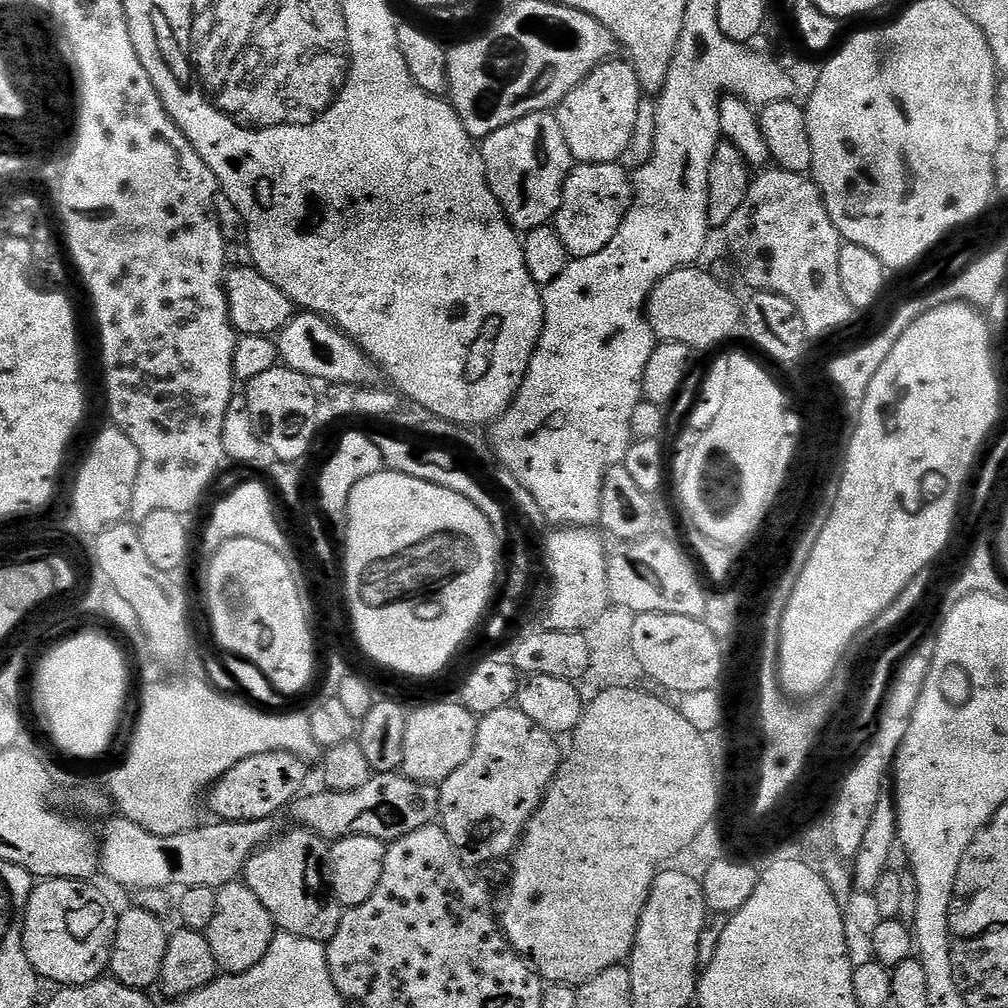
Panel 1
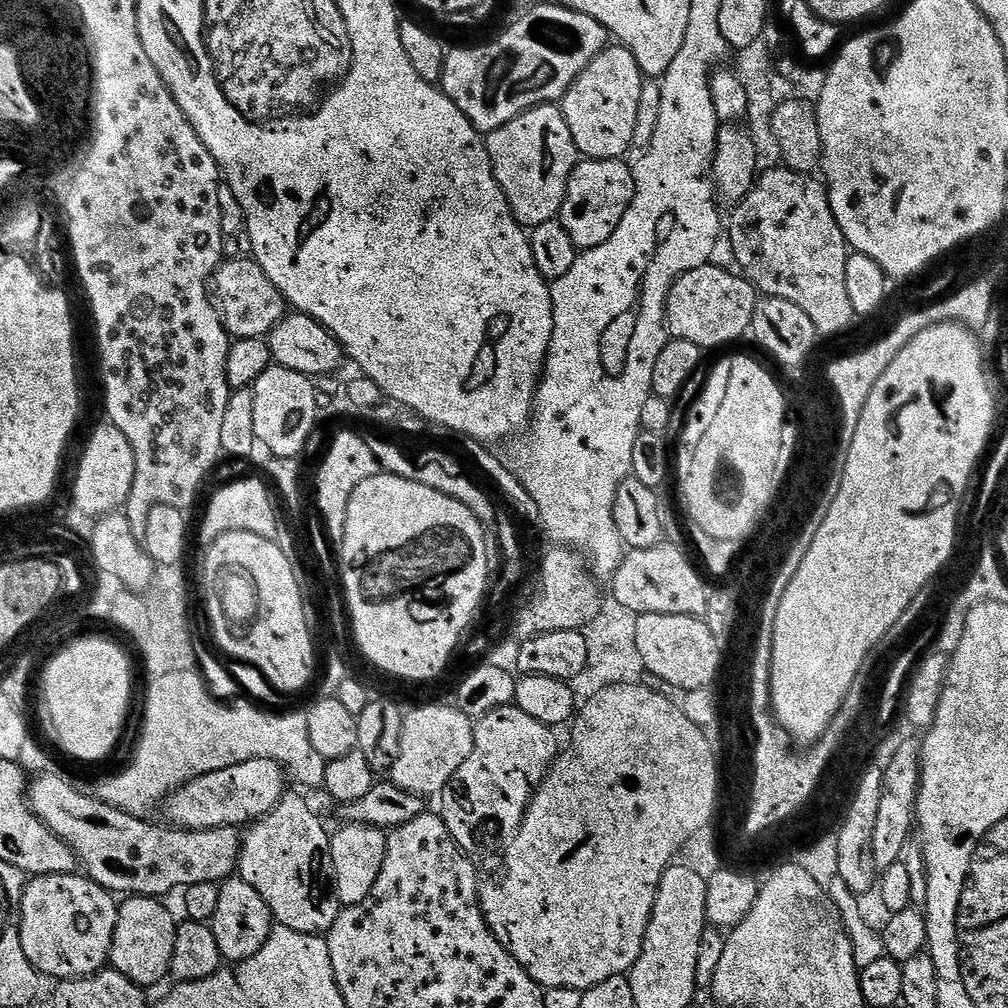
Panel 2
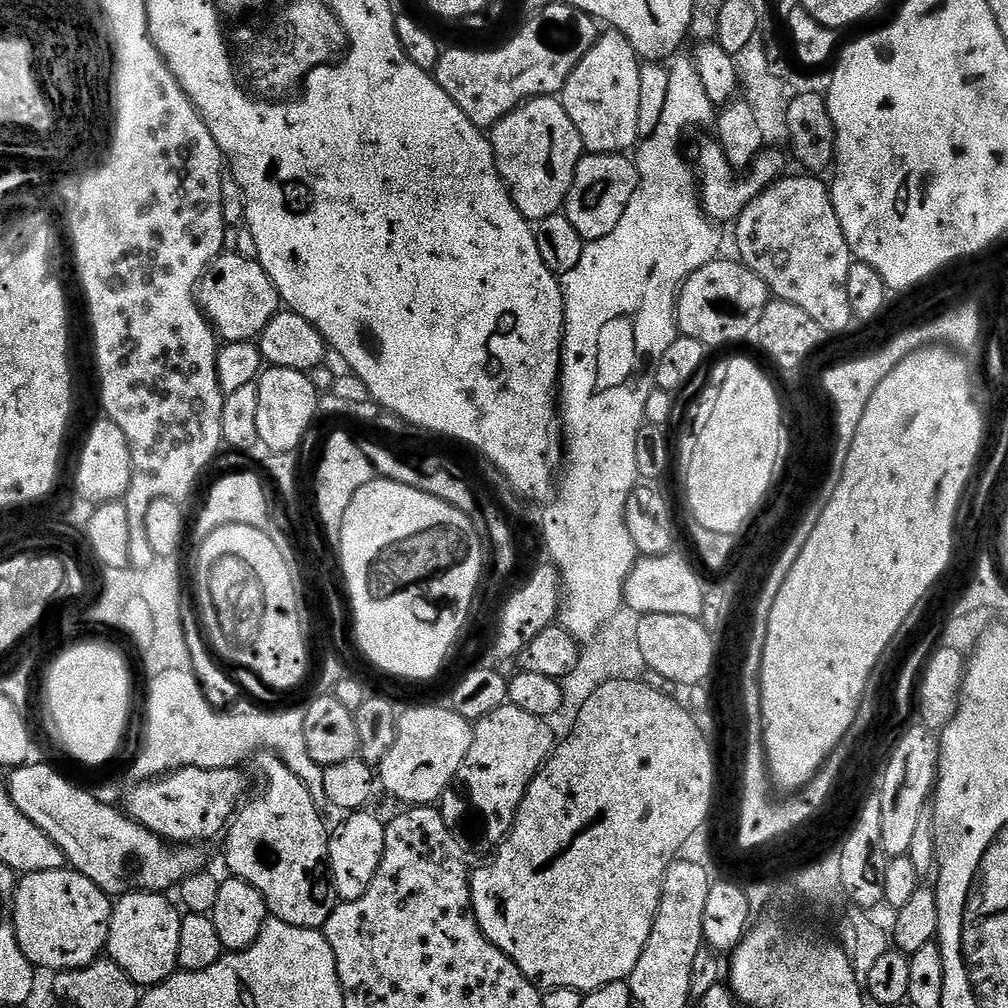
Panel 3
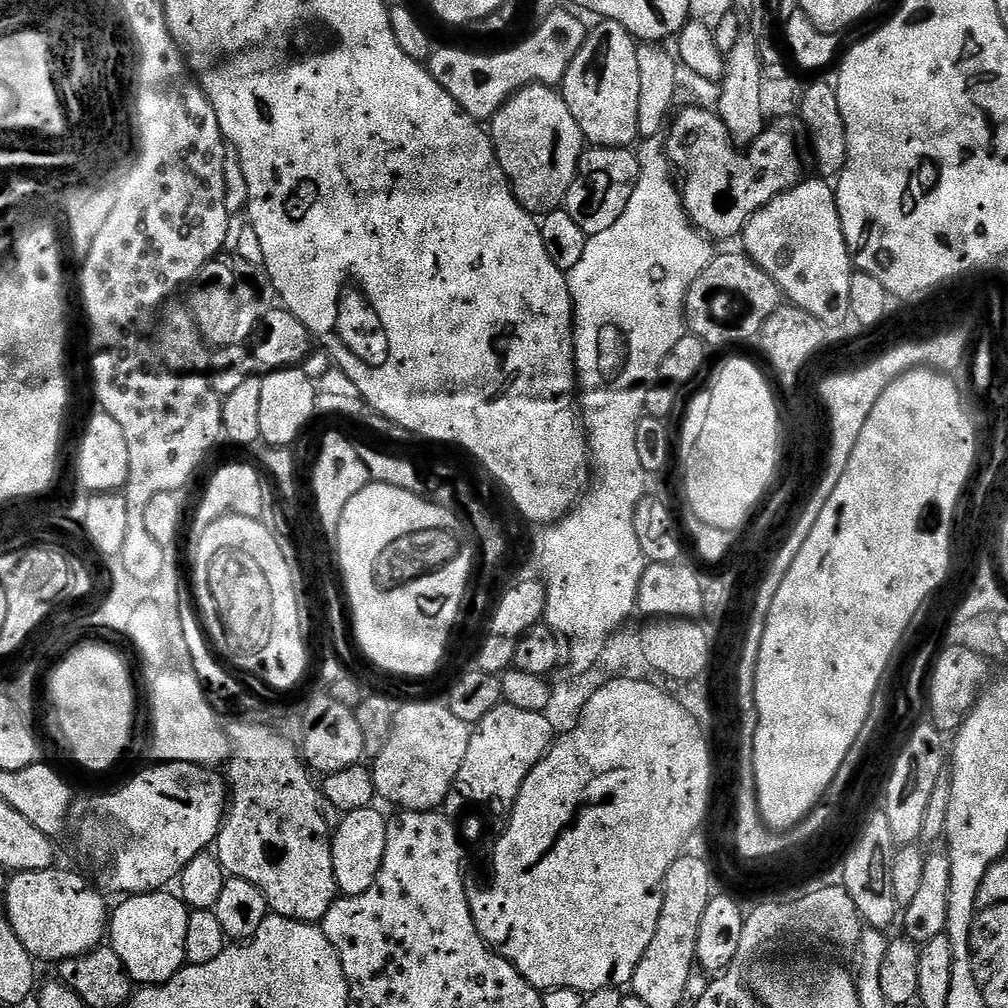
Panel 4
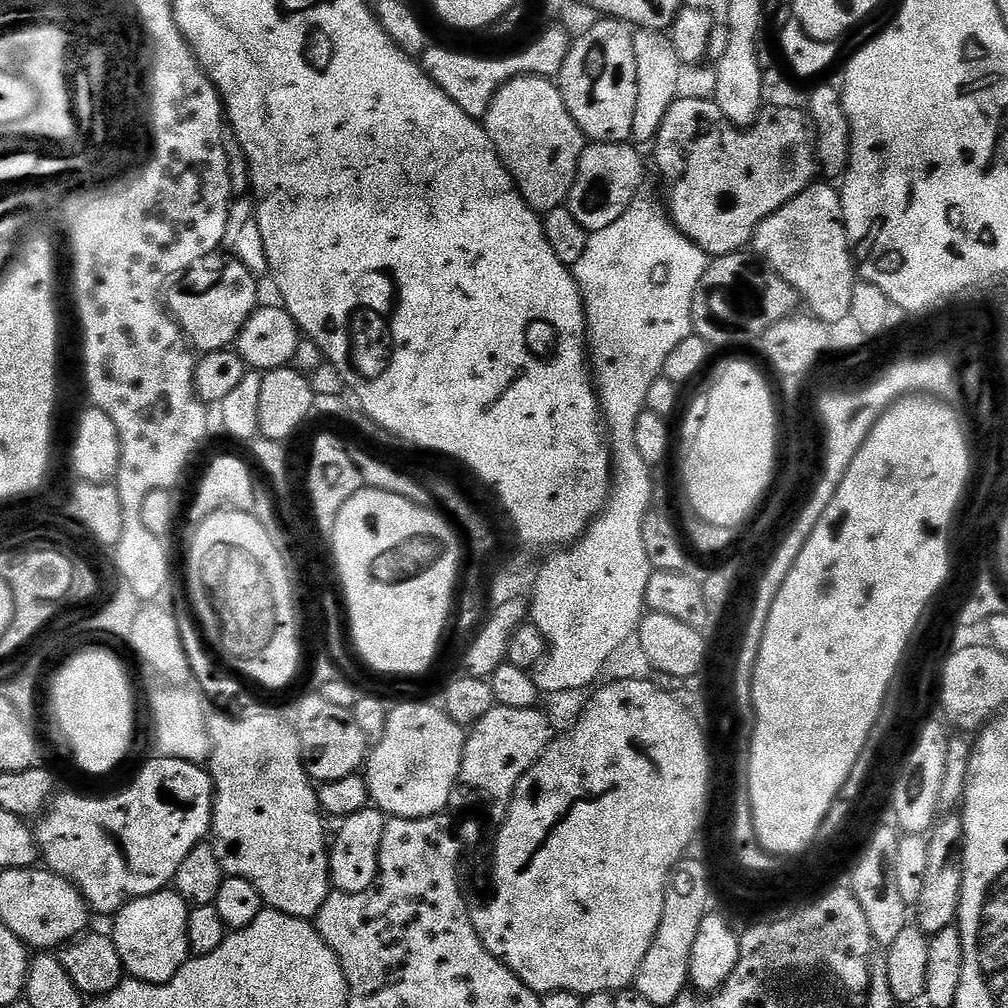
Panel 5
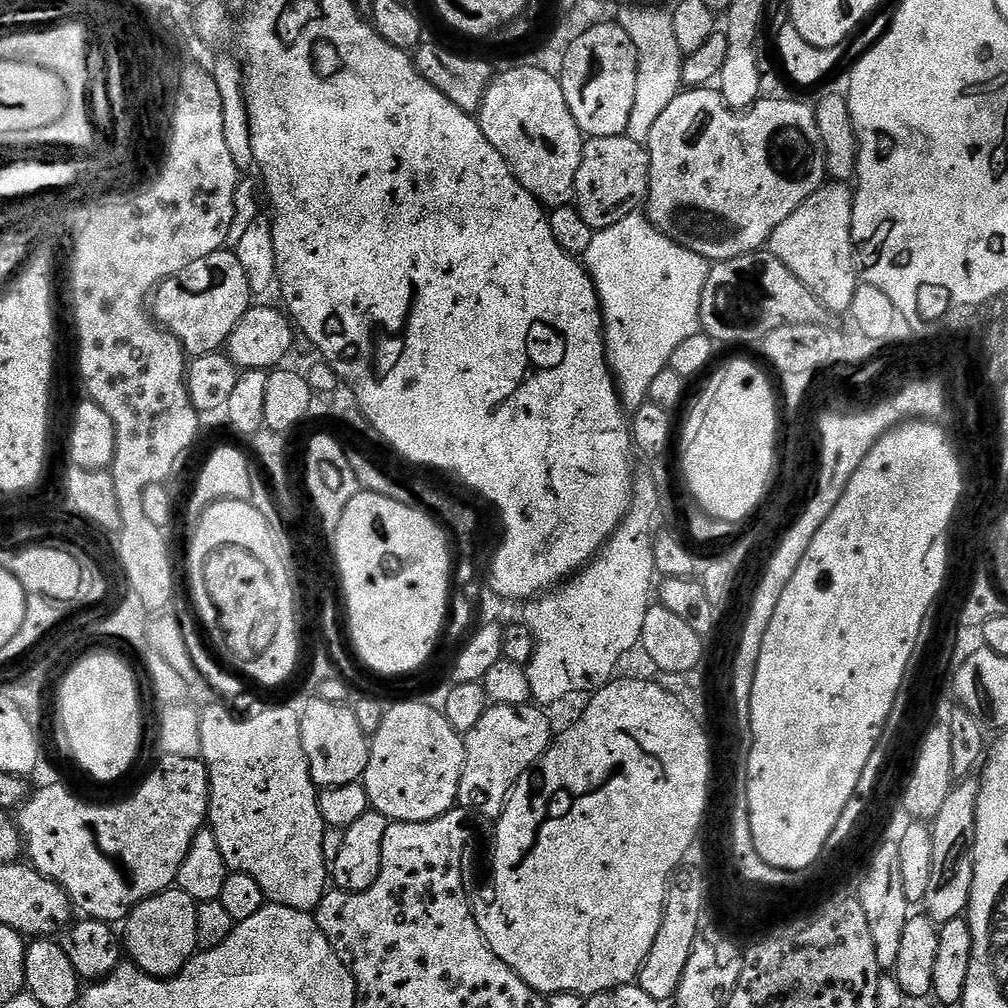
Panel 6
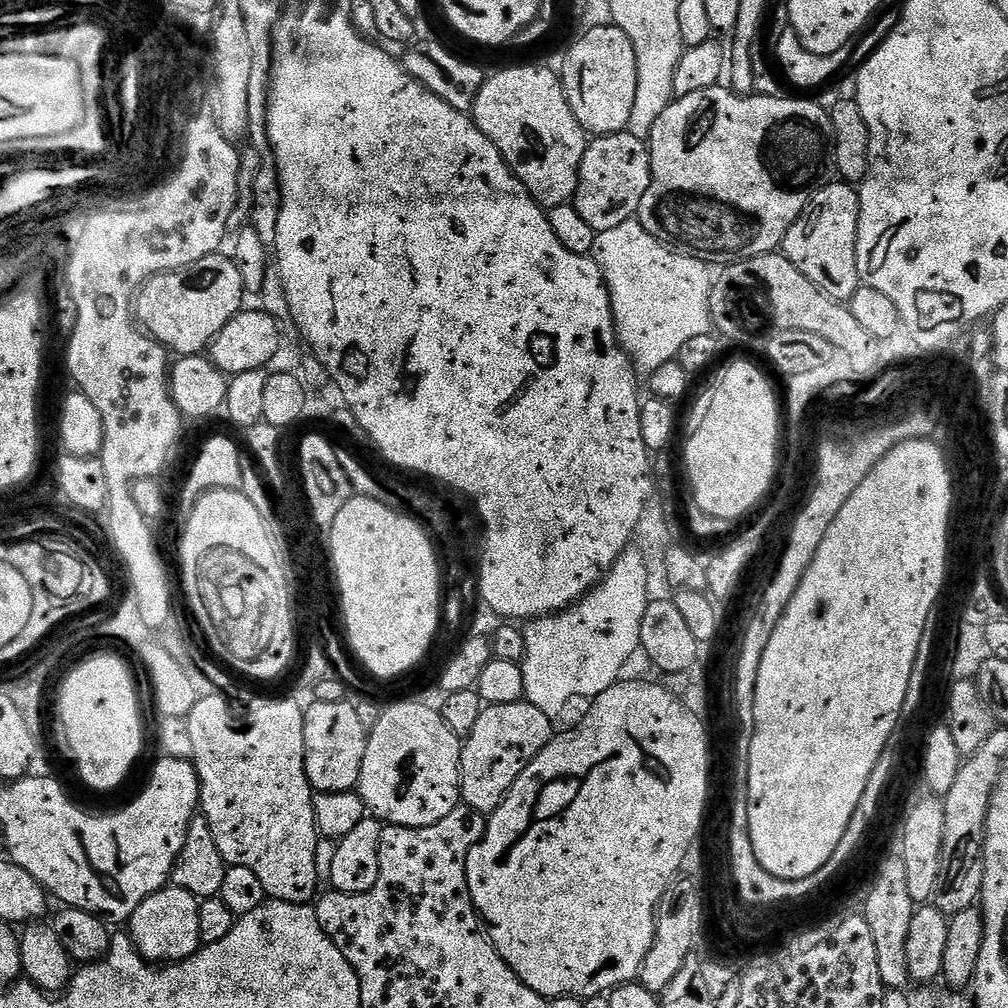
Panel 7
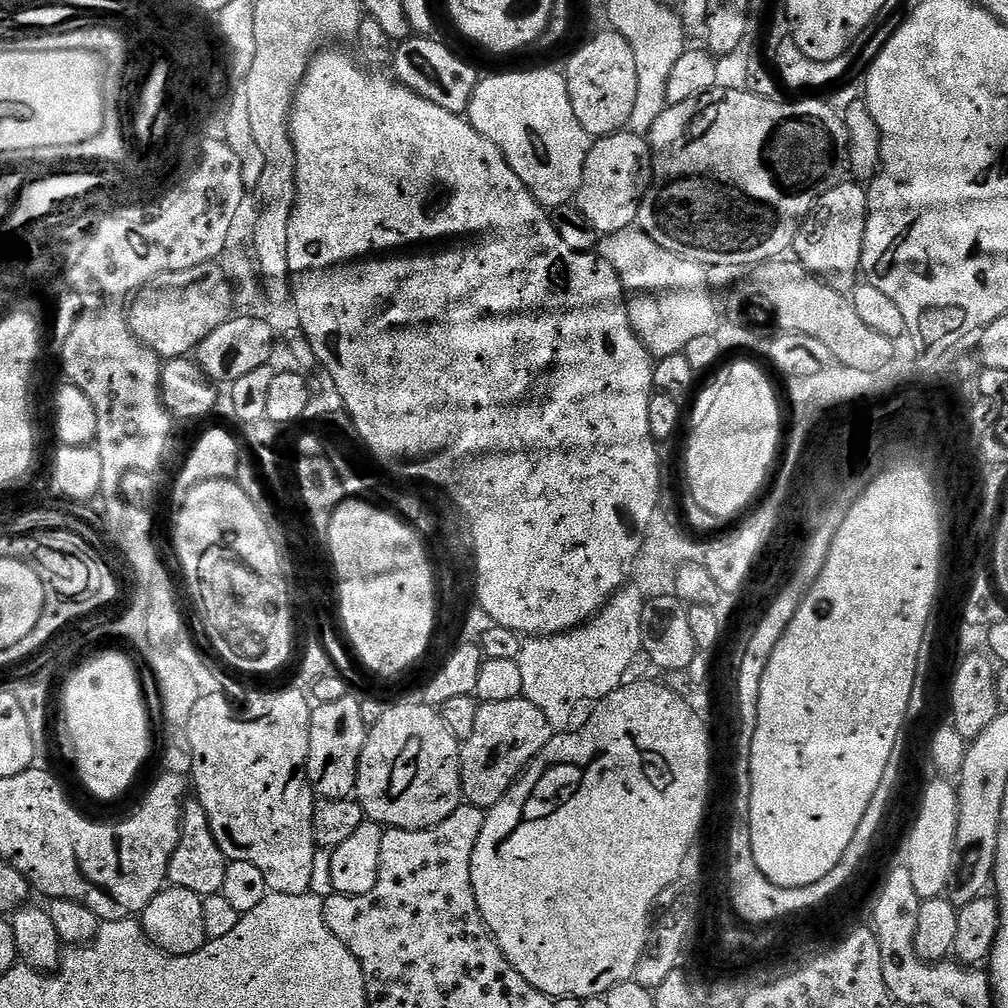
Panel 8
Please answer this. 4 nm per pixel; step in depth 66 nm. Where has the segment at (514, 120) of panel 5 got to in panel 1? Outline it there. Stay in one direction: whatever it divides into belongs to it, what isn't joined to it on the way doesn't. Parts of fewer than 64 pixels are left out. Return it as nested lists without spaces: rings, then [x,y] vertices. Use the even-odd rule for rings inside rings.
[[[551,111],[535,112],[526,118],[518,118],[518,122],[510,122],[510,126],[502,126],[502,130],[494,130],[494,134],[480,144],[480,153],[486,166],[490,190],[494,198],[498,198],[506,218],[517,232],[527,234],[555,221],[556,212],[562,206],[564,183],[573,170],[574,161],[570,146],[566,146],[566,134],[562,134],[559,119]]]

